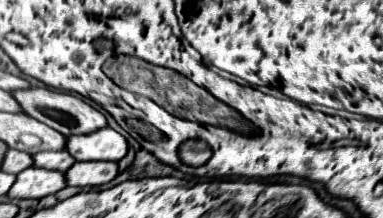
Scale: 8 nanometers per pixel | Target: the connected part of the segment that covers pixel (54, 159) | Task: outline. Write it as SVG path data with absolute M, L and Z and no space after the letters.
M60 150L60 152L38 152L38 154L34 154L34 166L38 166L38 168L66 172L72 164L74 164L74 158L66 150Z

